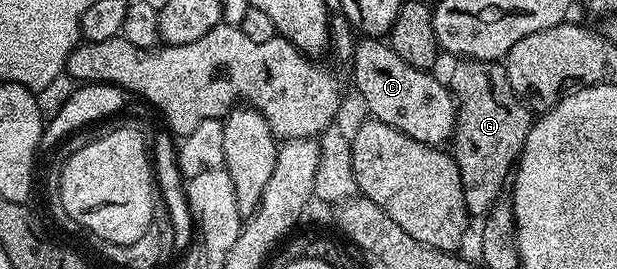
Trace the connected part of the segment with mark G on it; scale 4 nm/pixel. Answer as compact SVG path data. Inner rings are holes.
M461 60L452 69L450 88L457 104L454 156L462 175L462 187L466 195L468 212L473 218L480 219L490 211L492 205L501 200L503 193L500 192L503 189L505 192L506 182L514 166L519 162L520 152L524 149L526 139L532 130L534 113L521 98L517 97L514 87L510 87L510 79L500 61Z

